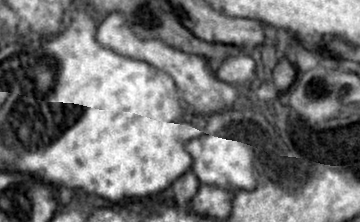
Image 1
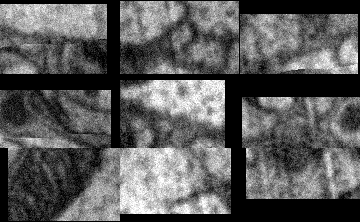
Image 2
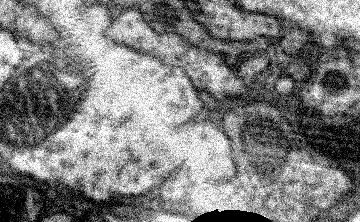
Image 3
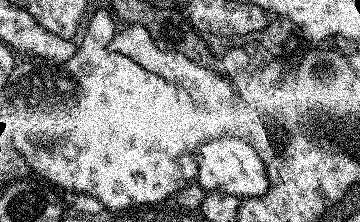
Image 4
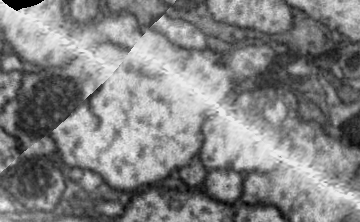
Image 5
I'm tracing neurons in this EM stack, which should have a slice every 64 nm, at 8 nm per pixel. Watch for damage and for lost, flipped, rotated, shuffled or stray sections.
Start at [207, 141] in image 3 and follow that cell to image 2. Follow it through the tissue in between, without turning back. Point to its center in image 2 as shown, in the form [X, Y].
[215, 11]

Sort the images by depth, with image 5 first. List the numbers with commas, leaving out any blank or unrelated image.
5, 4, 3, 1, 2

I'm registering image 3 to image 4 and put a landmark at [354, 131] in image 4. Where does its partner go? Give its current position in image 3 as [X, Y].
[346, 138]

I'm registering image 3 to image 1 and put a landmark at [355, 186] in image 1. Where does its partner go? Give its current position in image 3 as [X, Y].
[330, 175]

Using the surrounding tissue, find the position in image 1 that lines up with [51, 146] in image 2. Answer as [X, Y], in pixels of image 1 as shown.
[143, 53]

